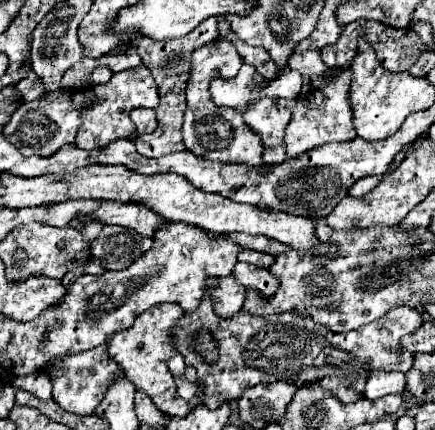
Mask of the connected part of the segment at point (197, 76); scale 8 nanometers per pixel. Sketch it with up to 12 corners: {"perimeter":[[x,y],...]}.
{"perimeter":[[218,39],[192,53],[184,145],[208,161],[262,163],[262,141],[216,107],[216,71],[242,57]]}

